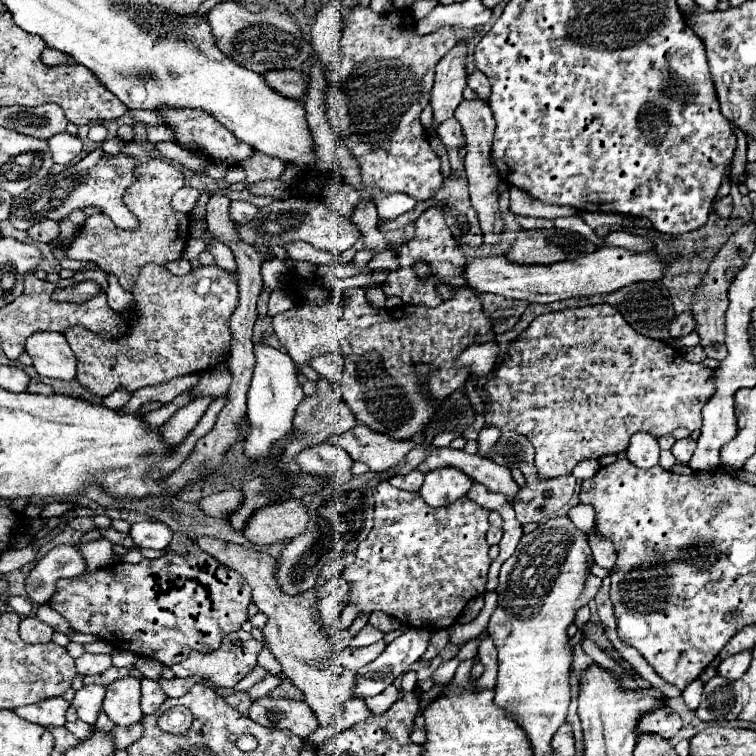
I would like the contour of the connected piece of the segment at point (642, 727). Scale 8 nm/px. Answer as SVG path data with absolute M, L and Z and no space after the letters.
M662 708L660 712L642 716L640 724L638 724L638 734L640 732L658 732L662 738L672 738L678 730L682 728L682 720L676 712Z

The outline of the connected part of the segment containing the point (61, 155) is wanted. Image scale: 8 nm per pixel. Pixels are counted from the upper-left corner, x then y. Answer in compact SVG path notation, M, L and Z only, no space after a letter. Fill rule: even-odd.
M60 132L50 138L50 152L54 164L70 164L82 150L82 142L76 136L70 136L66 132Z

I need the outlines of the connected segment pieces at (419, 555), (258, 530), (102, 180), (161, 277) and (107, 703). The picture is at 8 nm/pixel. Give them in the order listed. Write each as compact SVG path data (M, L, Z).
M390 482L378 484L374 490L374 526L364 542L356 550L356 560L344 568L342 578L350 586L350 606L358 608L358 616L370 612L384 612L396 618L404 626L412 628L450 628L466 602L480 596L486 590L486 574L492 560L488 560L486 532L490 528L490 510L478 506L474 500L464 496L448 508L428 506L418 492L404 492L394 488Z
M286 500L268 508L262 508L248 520L244 536L252 544L282 544L304 534L308 524L308 508L302 500Z
M98 148L90 152L86 158L82 158L78 164L70 166L68 170L60 174L50 174L38 184L34 184L32 188L28 188L28 192L22 192L20 196L16 196L10 212L10 222L18 230L28 230L36 222L42 222L48 218L62 220L74 210L84 210L92 206L104 212L106 216L110 216L118 228L134 232L138 230L140 222L136 216L132 216L132 212L128 210L122 198L124 198L124 192L136 182L136 174L134 174L136 166L138 166L138 160L134 156L128 156L128 154L112 156L102 152L102 148Z
M148 264L132 294L138 318L120 340L102 340L86 328L72 328L64 334L78 358L76 380L82 386L100 396L108 396L118 386L136 392L180 374L210 370L228 358L228 316L238 300L236 272L198 266L186 276L174 276L166 266Z
M126 676L114 680L108 686L102 710L116 726L130 726L142 720L140 708L140 680L134 676Z

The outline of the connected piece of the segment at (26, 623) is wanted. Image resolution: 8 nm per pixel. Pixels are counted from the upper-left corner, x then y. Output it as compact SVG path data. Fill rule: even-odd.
M26 616L20 622L20 638L28 644L46 644L52 640L52 634L54 630L34 616Z

